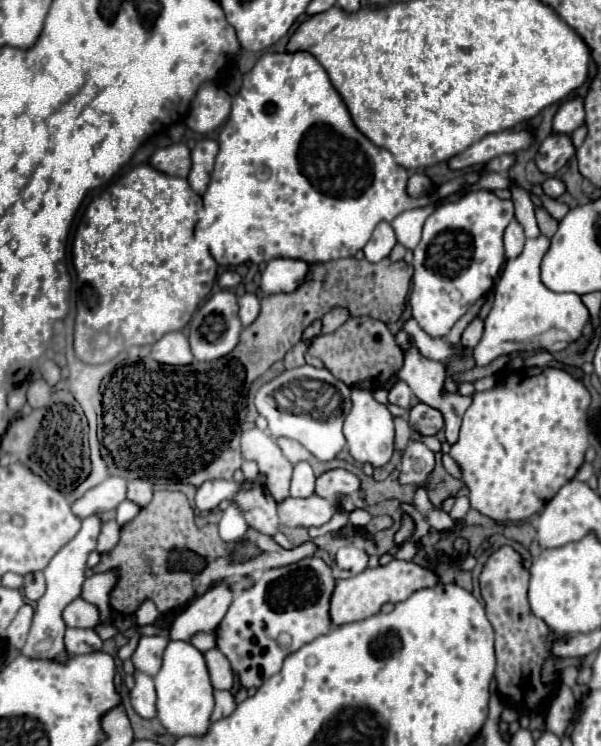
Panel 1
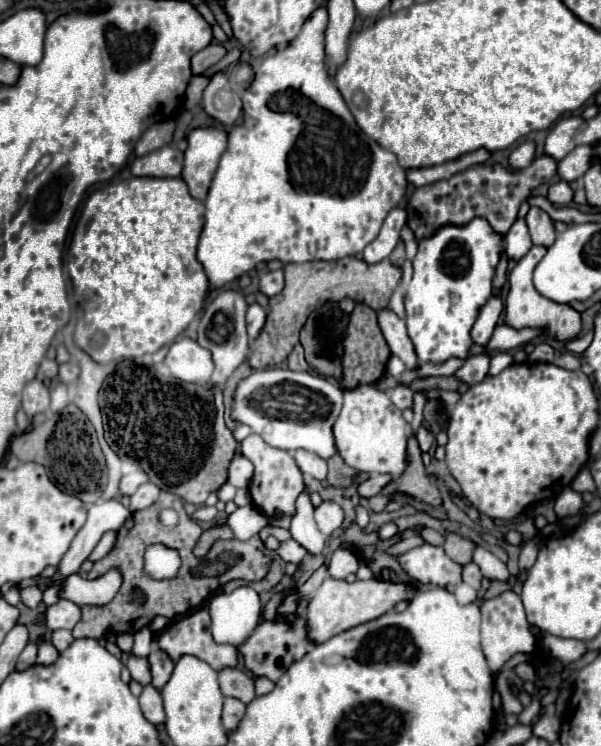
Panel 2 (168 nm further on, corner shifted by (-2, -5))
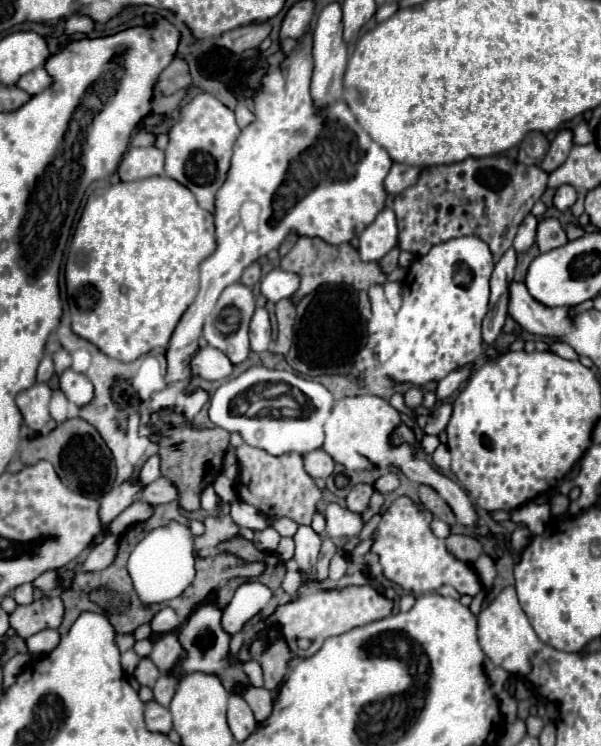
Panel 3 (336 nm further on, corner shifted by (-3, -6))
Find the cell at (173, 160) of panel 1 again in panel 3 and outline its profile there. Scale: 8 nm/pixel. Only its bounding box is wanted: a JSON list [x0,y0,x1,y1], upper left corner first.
[118,147,164,181]

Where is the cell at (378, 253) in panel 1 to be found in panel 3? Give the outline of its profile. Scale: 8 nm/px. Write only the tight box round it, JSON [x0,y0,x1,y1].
[358,209,398,261]

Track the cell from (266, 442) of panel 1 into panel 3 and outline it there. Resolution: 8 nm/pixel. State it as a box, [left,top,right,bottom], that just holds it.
[236,443,320,525]

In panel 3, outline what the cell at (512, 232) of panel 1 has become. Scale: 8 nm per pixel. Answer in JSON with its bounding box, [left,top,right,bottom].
[514,215,538,253]

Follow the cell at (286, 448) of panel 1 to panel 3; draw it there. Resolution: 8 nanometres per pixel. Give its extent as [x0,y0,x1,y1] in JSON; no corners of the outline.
[304,449,334,479]

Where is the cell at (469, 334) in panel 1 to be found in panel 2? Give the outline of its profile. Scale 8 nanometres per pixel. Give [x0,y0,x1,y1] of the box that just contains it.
[471,294,503,346]

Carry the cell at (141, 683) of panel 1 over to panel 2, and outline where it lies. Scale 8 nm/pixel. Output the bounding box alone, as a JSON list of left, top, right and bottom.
[139,686,165,724]

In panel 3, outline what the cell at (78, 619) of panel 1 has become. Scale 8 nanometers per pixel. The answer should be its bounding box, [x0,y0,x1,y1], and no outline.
[10,595,64,639]

